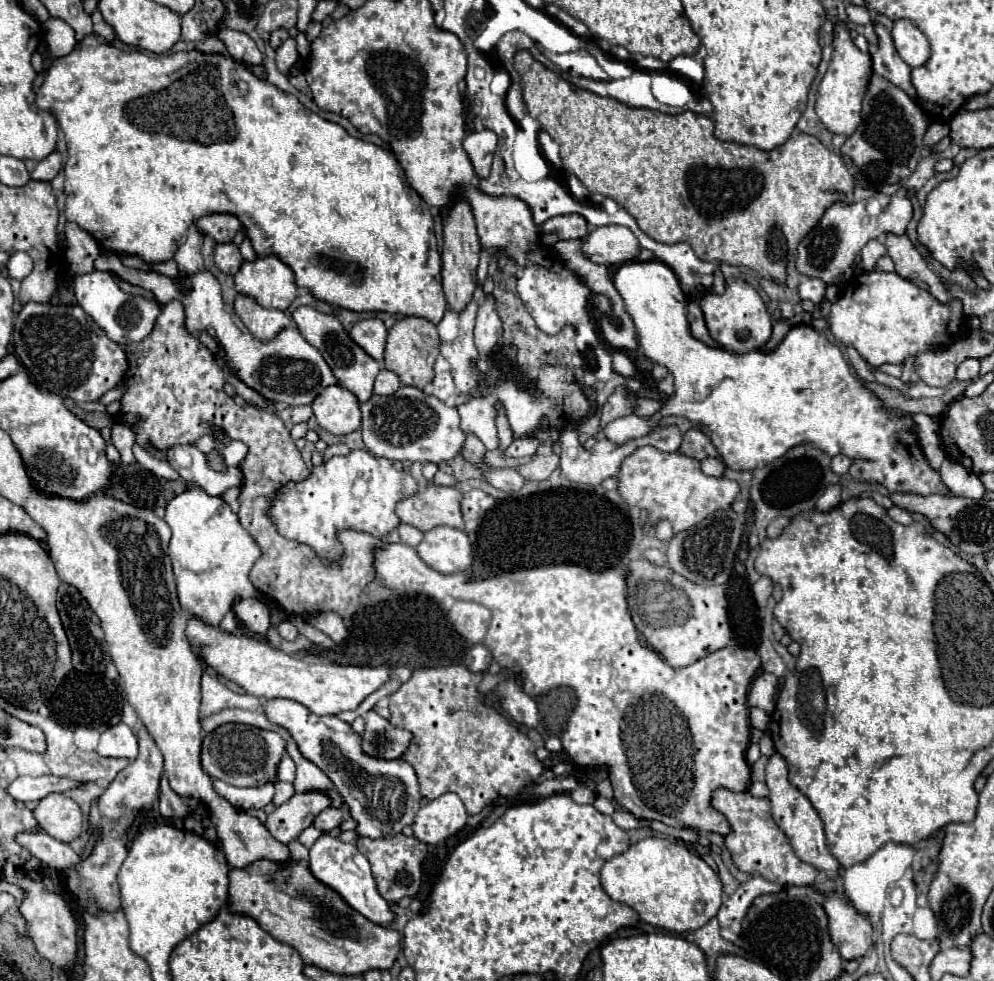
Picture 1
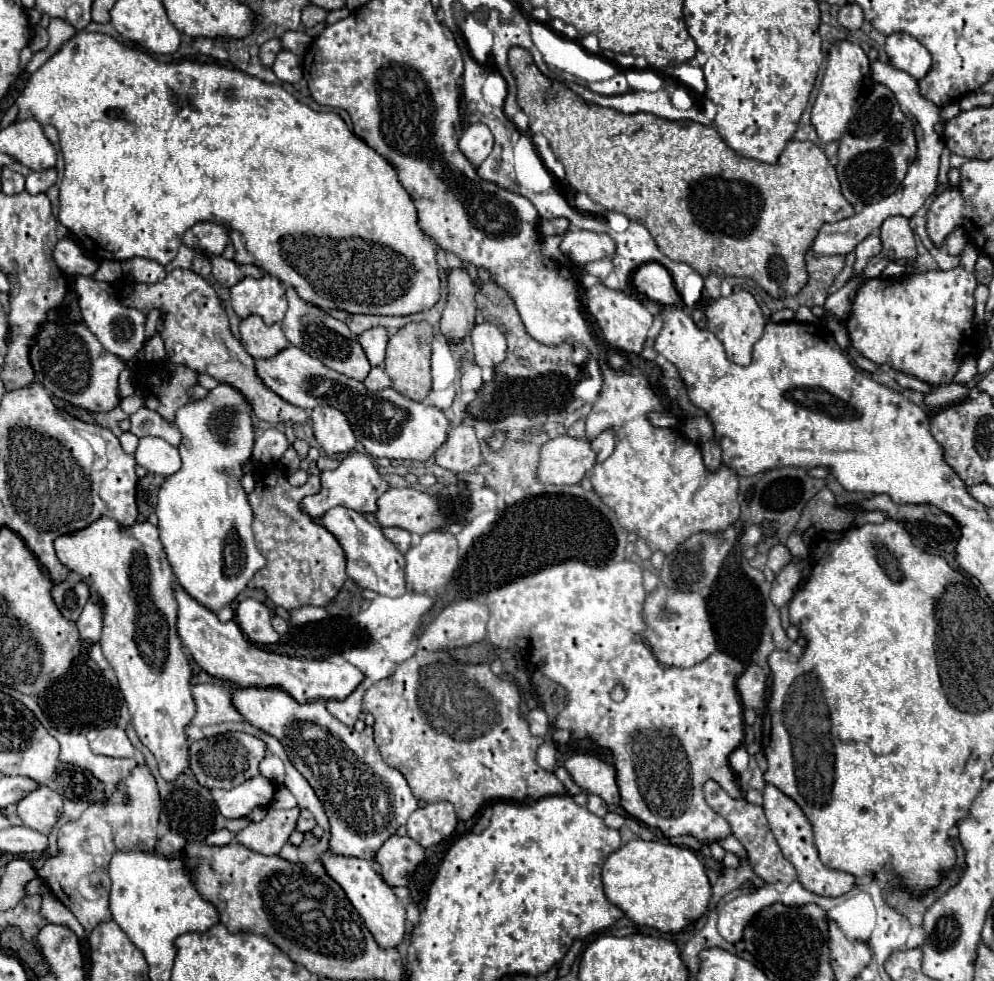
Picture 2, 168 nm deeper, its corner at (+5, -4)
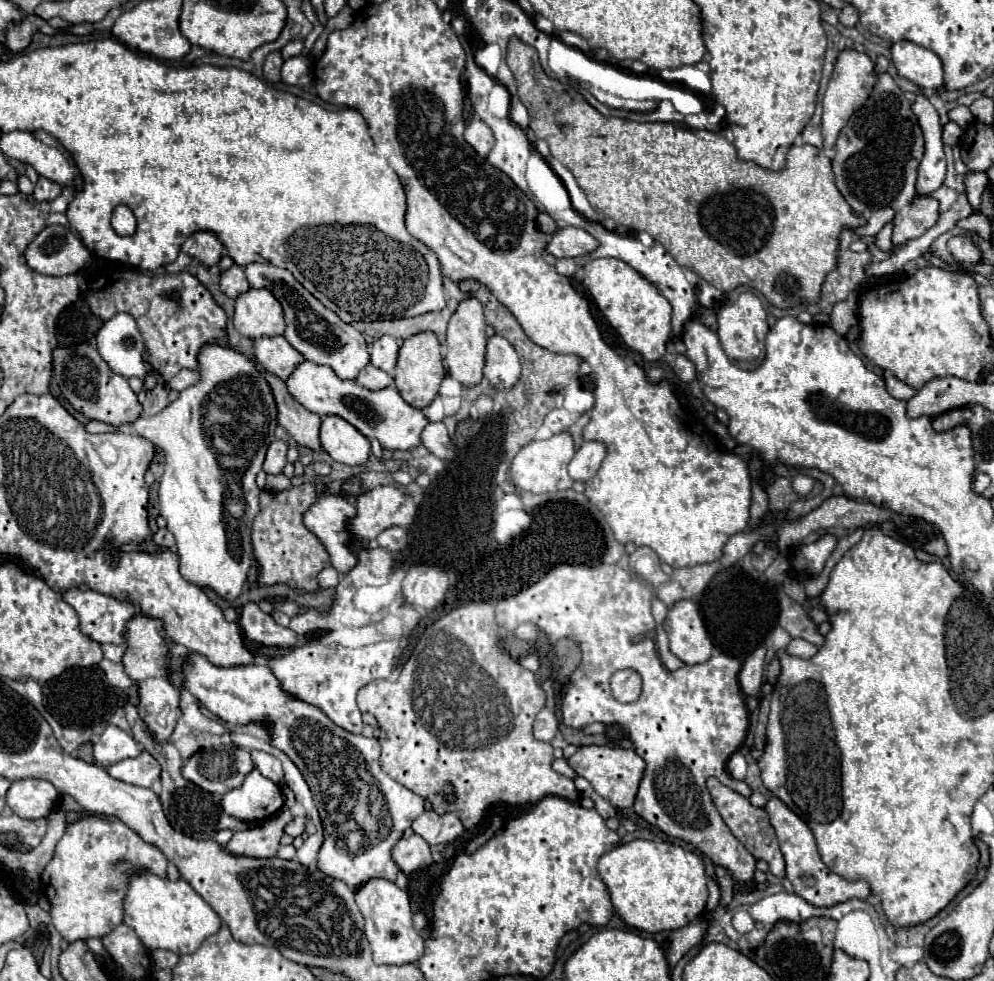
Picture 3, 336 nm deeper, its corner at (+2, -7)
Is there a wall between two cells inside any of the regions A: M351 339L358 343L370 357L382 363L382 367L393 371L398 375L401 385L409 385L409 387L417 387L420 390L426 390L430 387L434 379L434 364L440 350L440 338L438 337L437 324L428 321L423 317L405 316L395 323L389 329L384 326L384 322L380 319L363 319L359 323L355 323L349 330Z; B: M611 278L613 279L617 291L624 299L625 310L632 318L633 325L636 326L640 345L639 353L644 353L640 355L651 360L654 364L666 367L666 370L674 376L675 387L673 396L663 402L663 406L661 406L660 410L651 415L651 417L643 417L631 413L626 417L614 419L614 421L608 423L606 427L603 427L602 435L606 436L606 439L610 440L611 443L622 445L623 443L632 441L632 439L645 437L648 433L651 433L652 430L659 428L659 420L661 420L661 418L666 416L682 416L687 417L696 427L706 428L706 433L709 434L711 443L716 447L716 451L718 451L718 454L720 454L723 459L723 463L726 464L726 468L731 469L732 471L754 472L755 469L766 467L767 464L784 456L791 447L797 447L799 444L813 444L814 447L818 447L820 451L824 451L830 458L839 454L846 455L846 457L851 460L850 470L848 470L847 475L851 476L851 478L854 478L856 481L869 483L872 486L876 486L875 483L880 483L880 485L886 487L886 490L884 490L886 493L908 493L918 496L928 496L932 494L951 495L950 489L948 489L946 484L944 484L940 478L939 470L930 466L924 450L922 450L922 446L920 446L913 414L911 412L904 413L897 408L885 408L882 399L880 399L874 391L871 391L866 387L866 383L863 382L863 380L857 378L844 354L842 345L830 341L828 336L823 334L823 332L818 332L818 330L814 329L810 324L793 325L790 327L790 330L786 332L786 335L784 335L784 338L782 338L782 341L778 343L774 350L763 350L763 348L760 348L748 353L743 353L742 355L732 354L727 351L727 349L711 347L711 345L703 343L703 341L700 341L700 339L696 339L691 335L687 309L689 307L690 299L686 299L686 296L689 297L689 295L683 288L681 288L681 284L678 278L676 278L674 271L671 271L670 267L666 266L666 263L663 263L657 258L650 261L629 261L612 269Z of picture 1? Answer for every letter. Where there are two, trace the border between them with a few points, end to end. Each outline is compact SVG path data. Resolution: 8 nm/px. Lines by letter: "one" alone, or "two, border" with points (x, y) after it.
A: two, border (388, 329), (384, 346), (382, 362)
B: one

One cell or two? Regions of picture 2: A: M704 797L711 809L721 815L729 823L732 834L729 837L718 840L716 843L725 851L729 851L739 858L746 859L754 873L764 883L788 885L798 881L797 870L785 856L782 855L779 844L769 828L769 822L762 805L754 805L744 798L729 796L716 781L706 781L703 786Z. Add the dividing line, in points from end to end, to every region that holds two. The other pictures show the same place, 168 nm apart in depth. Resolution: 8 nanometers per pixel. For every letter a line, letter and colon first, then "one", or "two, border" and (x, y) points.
A: two, border (731, 834), (744, 848), (746, 858)

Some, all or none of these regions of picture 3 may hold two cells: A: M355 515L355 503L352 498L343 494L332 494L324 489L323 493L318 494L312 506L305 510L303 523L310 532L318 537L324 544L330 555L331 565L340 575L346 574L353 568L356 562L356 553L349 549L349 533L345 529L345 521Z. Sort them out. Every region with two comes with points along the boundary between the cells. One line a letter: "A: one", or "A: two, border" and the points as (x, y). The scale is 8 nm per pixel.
A: one

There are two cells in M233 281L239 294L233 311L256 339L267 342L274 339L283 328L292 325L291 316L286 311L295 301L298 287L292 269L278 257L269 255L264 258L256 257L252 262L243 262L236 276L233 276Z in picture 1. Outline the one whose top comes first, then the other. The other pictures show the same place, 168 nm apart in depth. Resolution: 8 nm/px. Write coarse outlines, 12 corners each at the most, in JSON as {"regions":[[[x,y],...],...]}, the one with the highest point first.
{"regions":[[[275,255],[243,262],[238,294],[286,312],[298,292],[292,269]],[[239,294],[233,306],[258,340],[272,340],[292,325],[285,311],[261,307]]]}

